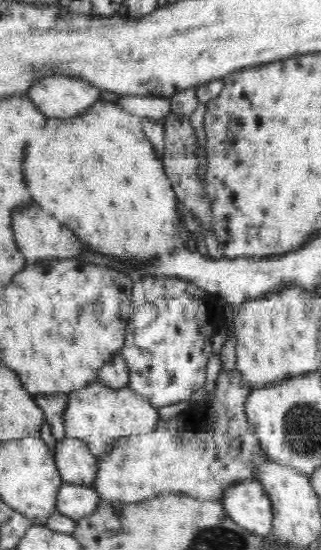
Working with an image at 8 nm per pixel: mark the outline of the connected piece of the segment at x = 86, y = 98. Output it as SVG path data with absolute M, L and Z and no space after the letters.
M53 74L39 78L25 94L43 115L67 119L85 114L95 102L101 100L102 90L83 78Z

